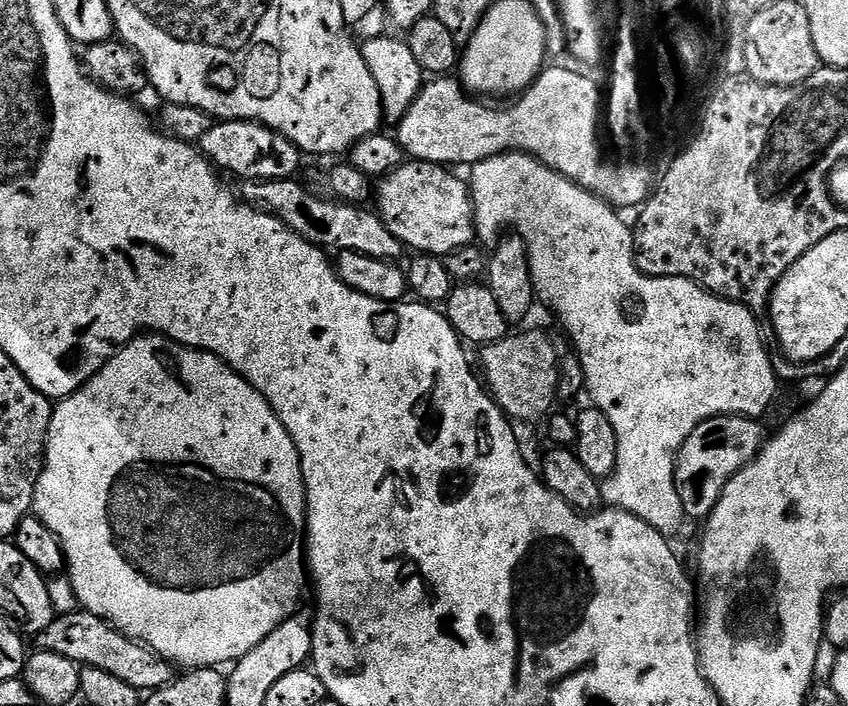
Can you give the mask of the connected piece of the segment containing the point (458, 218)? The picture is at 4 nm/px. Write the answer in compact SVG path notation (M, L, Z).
M409 159L375 185L374 204L377 204L378 215L405 249L443 258L477 239L469 185L465 181L463 184L452 172L455 171L443 164Z

